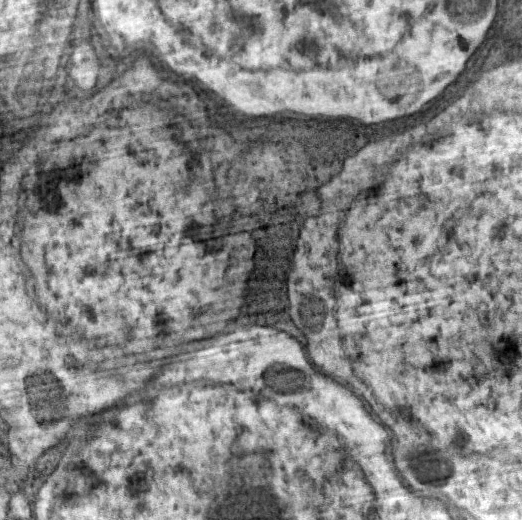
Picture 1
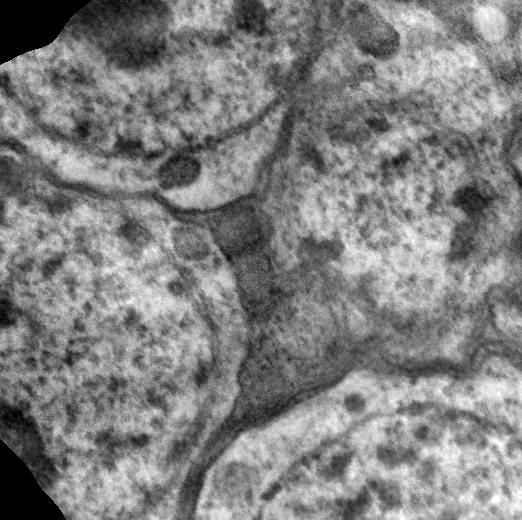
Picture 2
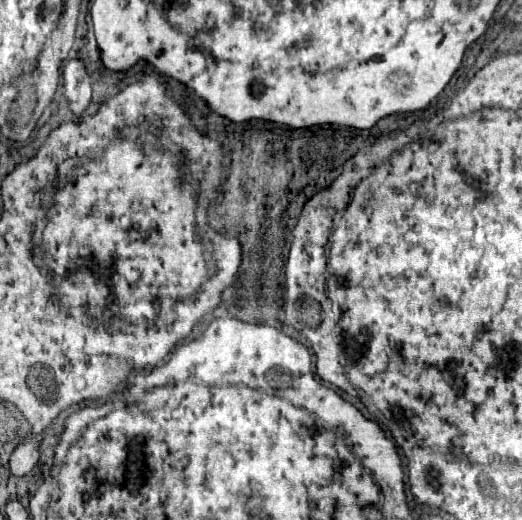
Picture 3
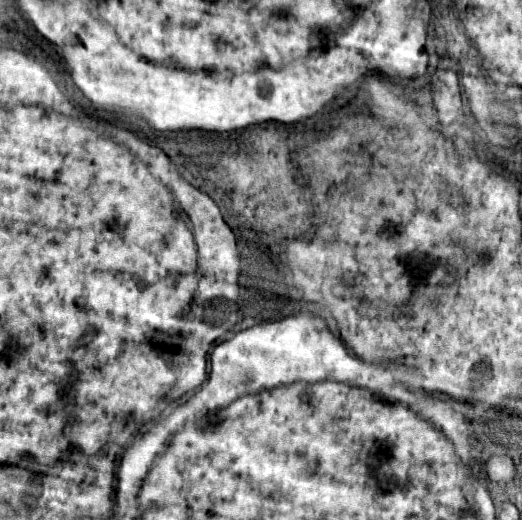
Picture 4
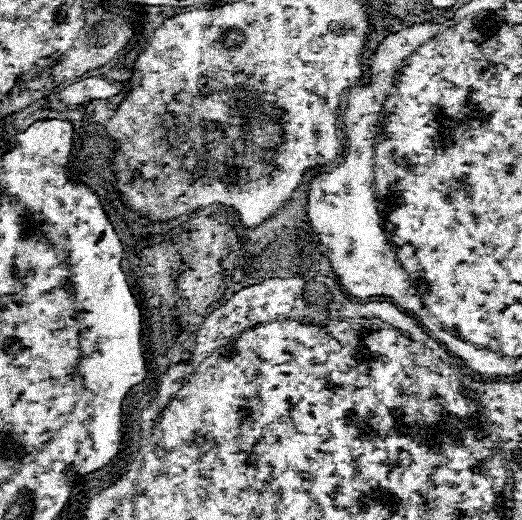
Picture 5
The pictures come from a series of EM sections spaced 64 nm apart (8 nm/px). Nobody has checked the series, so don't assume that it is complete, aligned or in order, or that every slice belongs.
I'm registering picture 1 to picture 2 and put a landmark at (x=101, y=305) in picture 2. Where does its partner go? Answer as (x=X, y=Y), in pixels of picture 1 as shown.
(x=419, y=306)

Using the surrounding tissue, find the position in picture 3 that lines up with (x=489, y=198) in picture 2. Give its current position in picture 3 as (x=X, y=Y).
(x=33, y=191)

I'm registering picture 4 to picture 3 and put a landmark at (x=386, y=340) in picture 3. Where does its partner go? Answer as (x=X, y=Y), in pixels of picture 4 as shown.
(x=135, y=340)

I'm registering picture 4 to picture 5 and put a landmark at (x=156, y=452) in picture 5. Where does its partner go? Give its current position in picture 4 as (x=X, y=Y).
(x=83, y=132)

